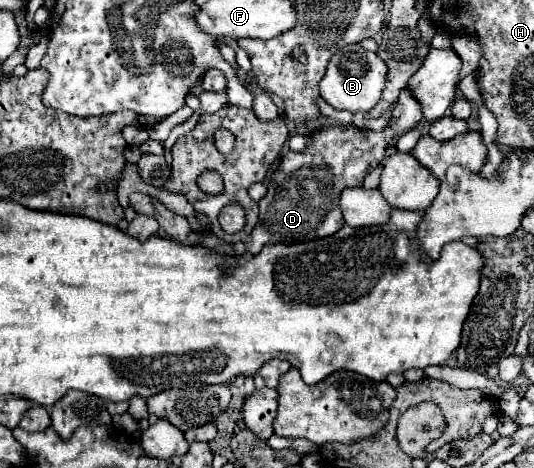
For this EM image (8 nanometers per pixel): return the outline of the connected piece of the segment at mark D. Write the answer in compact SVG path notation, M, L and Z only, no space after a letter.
M404 89L390 115L390 125L380 133L364 133L352 123L328 125L312 131L312 143L304 151L288 151L286 155L282 155L278 171L272 173L272 179L268 183L268 193L260 201L260 221L252 229L250 237L240 243L224 243L214 235L200 235L202 245L216 253L242 255L246 251L258 253L264 245L298 243L334 235L344 225L342 211L338 205L340 193L346 187L360 187L362 179L384 159L388 143L394 137L400 137L406 131L414 129L420 119L420 103L408 93L408 89Z

